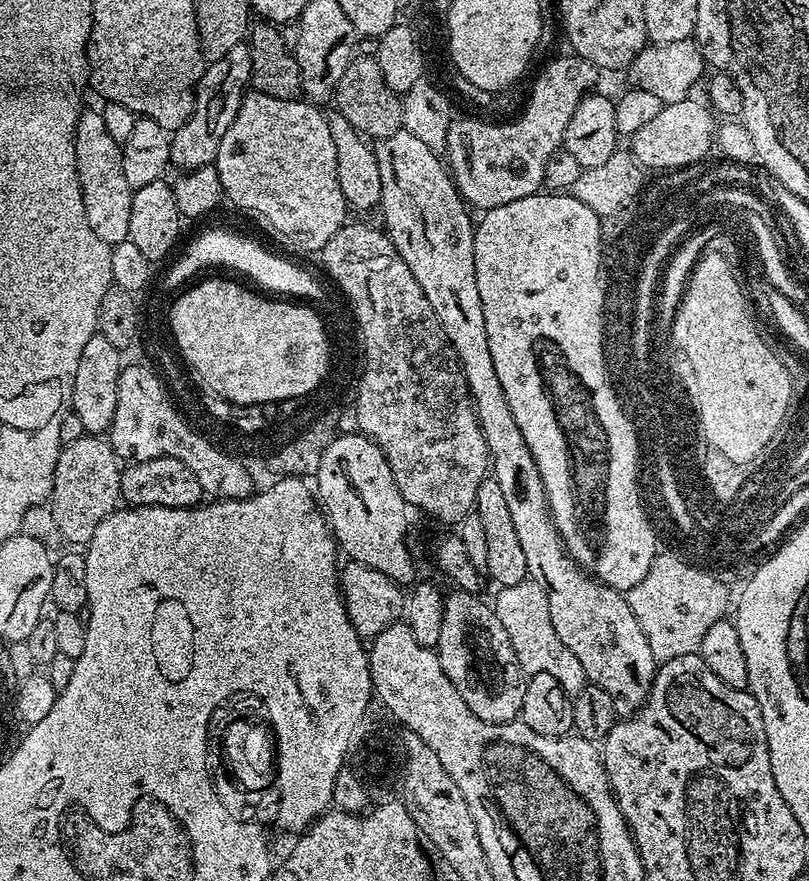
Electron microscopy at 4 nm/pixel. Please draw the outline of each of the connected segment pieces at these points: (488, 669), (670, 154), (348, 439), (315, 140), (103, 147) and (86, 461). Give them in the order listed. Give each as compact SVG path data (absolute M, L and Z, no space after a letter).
M449 591L444 598L442 614L442 634L438 634L435 653L440 657L442 670L450 682L454 682L454 690L462 694L462 702L478 714L486 722L505 724L517 719L522 710L522 697L526 695L528 681L526 674L520 669L518 658L514 654L514 646L510 646L510 634L506 634L506 626L496 616L495 607L491 603L483 604L481 597L474 592Z
M696 98L665 104L664 109L651 122L646 122L646 126L642 126L642 130L638 130L636 135L631 137L630 152L648 170L684 168L687 164L698 163L711 148L713 151L717 127L709 105L704 102L699 104Z
M351 431L345 436L344 433L337 435L330 446L326 446L322 466L318 466L314 477L314 495L339 551L343 555L345 552L348 560L362 562L362 566L370 566L370 570L386 574L386 578L401 586L411 585L416 568L408 553L410 505L402 498L398 482L394 482L386 454L382 454L369 436Z
M249 91L240 103L234 122L230 122L230 130L222 134L222 146L218 146L214 166L222 178L227 203L261 216L296 252L320 253L322 246L349 219L350 209L346 198L342 198L342 186L338 186L338 158L334 154L328 117L307 99L283 100Z
M85 111L76 123L76 169L82 186L82 202L86 206L86 222L90 222L90 230L102 238L107 244L117 244L128 239L130 230L130 206L132 205L133 188L126 182L126 173L122 170L124 149L121 141L110 138L110 130L106 130L106 122L95 111Z
M85 434L84 436L78 438L77 441L70 442L69 444L63 445L60 450L60 457L56 463L56 469L52 475L52 495L50 497L50 507L52 513L54 514L54 522L58 522L58 530L60 531L61 537L65 541L69 540L69 545L72 546L84 546L87 545L88 541L92 539L94 530L97 526L106 519L111 512L117 511L118 505L121 503L122 497L120 495L120 474L122 471L122 461L119 456L117 456L116 451L113 450L111 444L108 443L107 439L100 434Z

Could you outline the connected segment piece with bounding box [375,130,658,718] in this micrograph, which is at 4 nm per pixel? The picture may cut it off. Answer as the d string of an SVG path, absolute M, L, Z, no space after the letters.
M401 130L379 141L375 149L376 169L382 182L378 208L379 211L384 211L383 231L391 238L398 254L402 254L406 266L410 266L410 274L418 278L422 294L430 298L430 306L434 306L438 322L460 360L468 383L468 392L472 396L472 403L476 405L480 429L488 443L490 472L498 486L502 486L506 506L510 509L510 518L514 521L514 530L518 530L518 542L526 554L529 577L537 580L546 590L550 602L550 622L554 622L554 630L558 630L558 638L562 638L564 645L570 649L570 654L574 654L574 658L582 662L585 681L602 686L602 690L606 690L610 698L614 698L617 717L627 718L644 705L644 700L652 689L658 662L650 651L650 642L646 642L646 634L638 618L634 618L634 610L630 610L627 595L606 586L595 576L588 575L568 553L568 547L552 520L542 474L538 472L534 454L530 454L530 446L526 446L526 438L522 436L522 430L514 420L510 402L506 402L502 382L498 382L498 370L494 370L494 358L490 356L490 342L486 338L486 314L482 314L482 298L478 295L478 278L474 270L476 229L474 220L468 217L469 205L456 189L456 181L452 179L445 161L436 157L439 156L437 149L426 146L422 138L414 138L414 134Z

